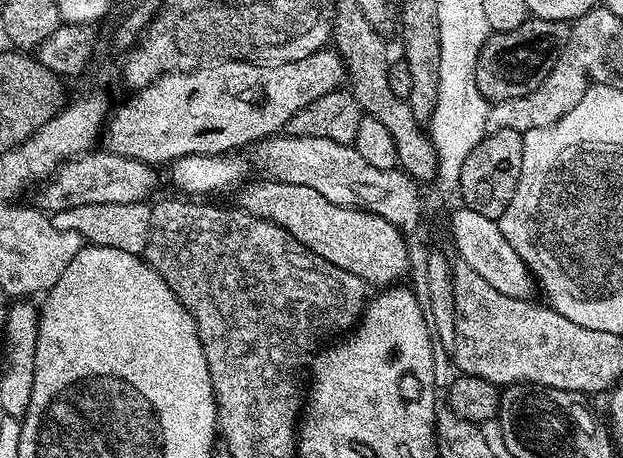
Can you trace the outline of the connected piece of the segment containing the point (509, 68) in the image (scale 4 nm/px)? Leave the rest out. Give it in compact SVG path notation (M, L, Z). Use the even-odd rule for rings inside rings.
M529 17L524 23L517 25L517 29L497 31L488 35L477 57L477 89L487 99L488 104L533 93L533 89L537 89L537 85L541 85L541 81L549 77L553 65L557 65L557 57L561 57L568 34L567 23Z

